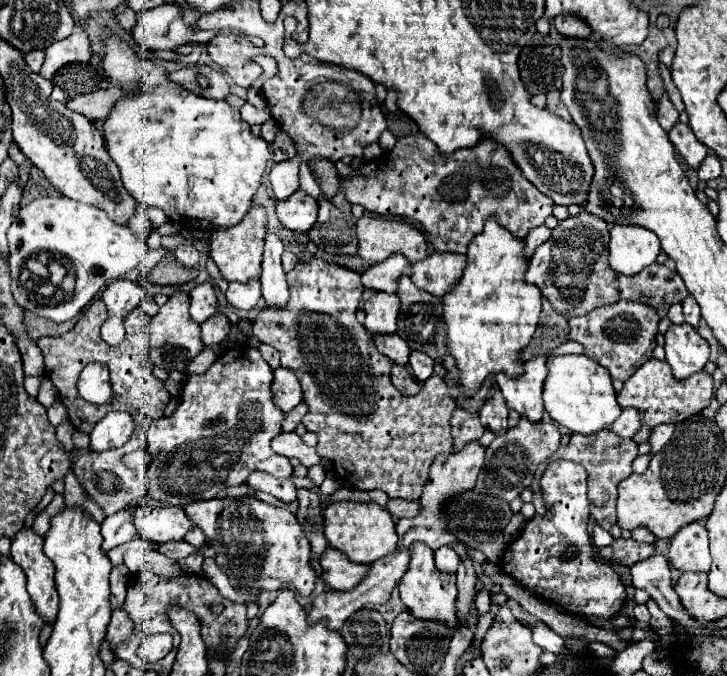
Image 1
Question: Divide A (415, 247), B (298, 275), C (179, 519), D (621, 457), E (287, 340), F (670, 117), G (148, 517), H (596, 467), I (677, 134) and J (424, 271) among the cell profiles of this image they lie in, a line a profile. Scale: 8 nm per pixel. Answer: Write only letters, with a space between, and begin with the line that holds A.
A
B E
C G
D H
F
I
J

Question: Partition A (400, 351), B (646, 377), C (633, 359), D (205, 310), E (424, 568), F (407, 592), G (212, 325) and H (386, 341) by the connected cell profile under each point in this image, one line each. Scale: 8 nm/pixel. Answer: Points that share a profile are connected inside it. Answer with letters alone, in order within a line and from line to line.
A H
B
C
D
E F
G

